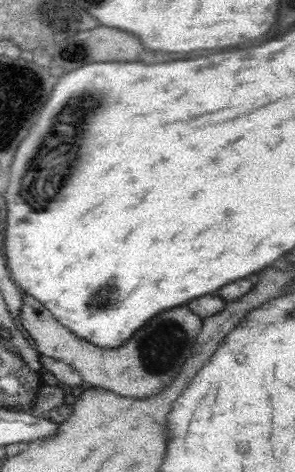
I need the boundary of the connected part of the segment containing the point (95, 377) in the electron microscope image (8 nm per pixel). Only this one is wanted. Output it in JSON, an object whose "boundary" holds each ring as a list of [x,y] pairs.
{"boundary":[[[21,294],[22,306],[18,317],[24,330],[36,344],[38,354],[52,357],[75,368],[81,379],[92,387],[111,390],[120,396],[142,398],[154,394],[168,386],[176,372],[182,368],[180,362],[190,358],[196,338],[202,330],[203,318],[194,314],[186,304],[162,310],[156,317],[150,318],[134,338],[126,340],[126,346],[116,349],[103,349],[67,329],[41,302]]]}

